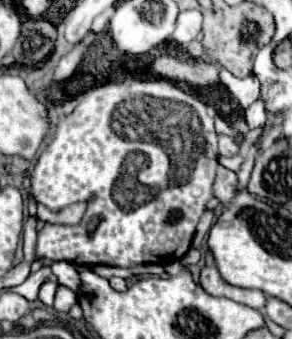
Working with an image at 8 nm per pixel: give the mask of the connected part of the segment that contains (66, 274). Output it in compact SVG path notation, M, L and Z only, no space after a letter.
M52 262L50 264L50 270L54 276L58 276L58 282L68 286L70 290L74 290L76 294L80 292L80 286L82 286L82 280L80 280L80 272L76 270L76 266L72 262Z

